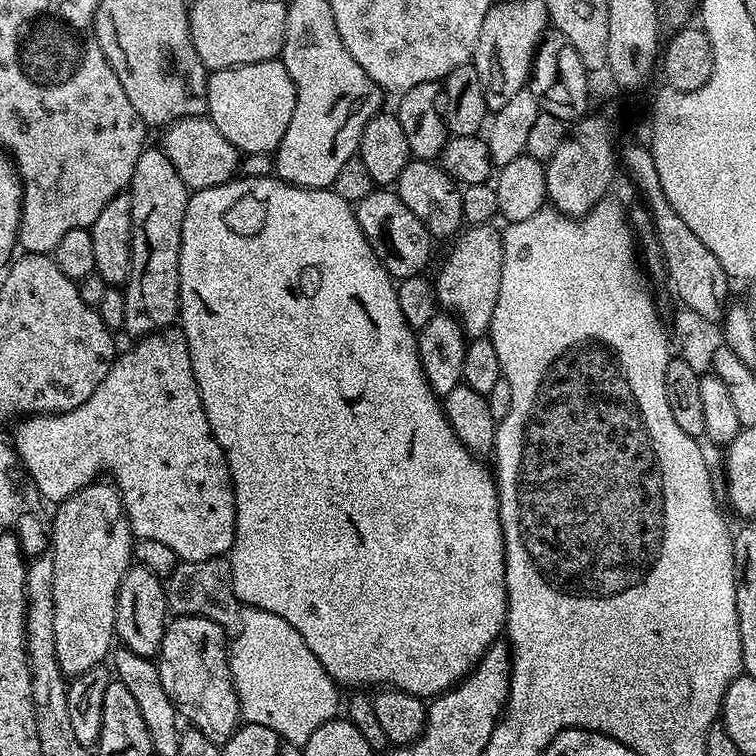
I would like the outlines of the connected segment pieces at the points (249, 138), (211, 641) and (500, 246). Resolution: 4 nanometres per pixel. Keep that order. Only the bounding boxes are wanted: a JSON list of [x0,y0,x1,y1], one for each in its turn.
[[207,59,296,153],[157,616,241,746],[434,224,504,338]]

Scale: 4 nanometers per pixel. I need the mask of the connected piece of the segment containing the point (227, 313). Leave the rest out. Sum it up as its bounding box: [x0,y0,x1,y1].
[178,175,508,698]

